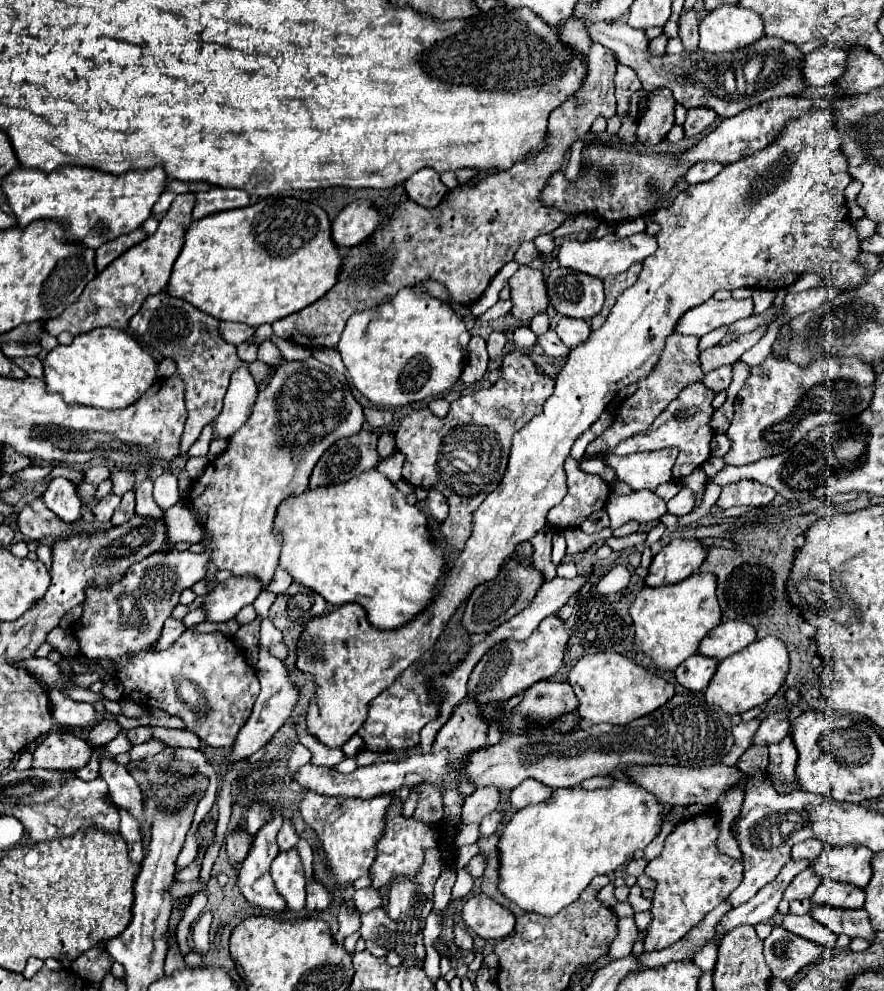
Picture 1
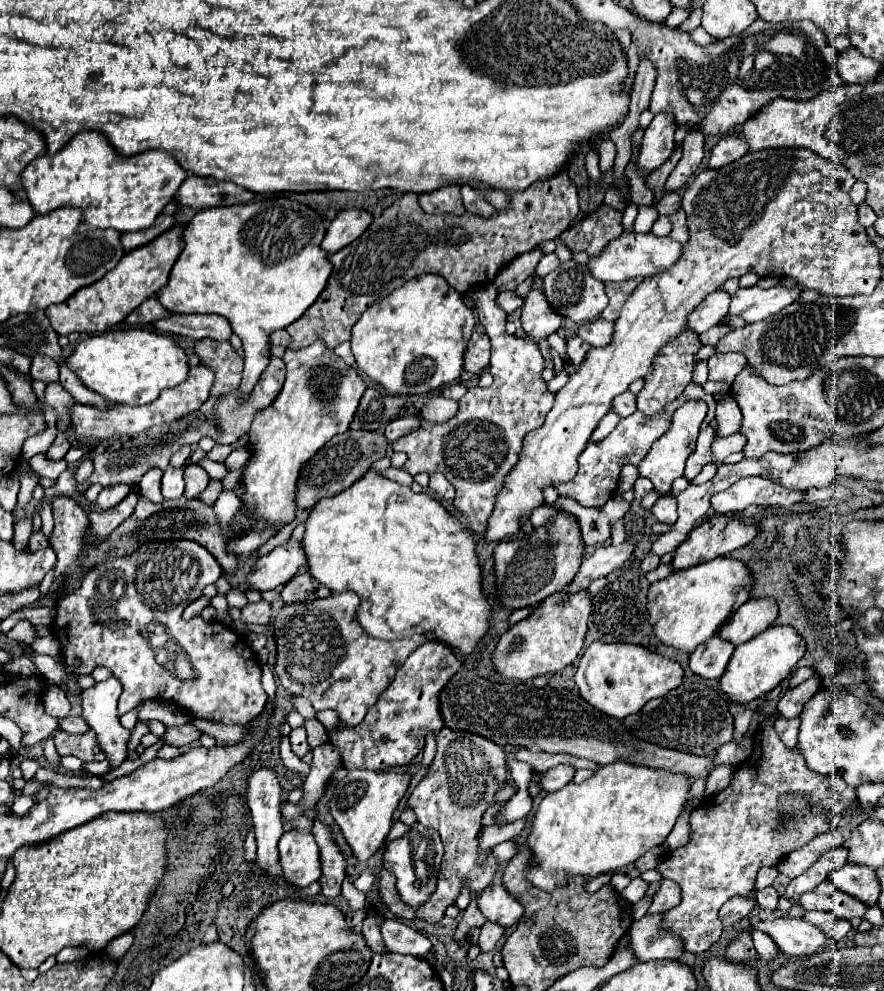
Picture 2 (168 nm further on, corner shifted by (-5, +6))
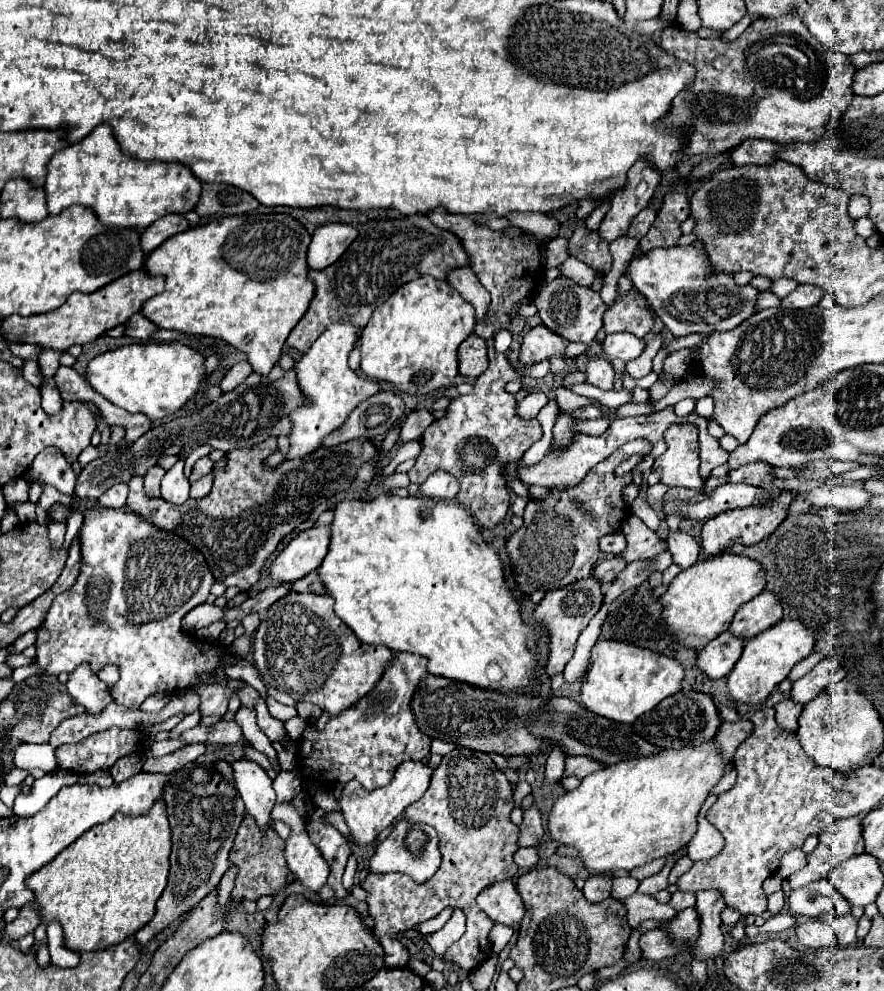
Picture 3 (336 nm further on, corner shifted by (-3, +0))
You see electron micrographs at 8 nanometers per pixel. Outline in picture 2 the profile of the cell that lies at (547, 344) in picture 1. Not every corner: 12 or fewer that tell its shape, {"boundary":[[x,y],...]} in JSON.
{"boundary":[[567,338],[567,356],[573,364],[581,360],[591,346],[581,338]]}

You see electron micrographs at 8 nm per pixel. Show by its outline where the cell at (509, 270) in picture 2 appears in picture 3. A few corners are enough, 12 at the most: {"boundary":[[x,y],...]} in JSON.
{"boundary":[[553,238],[545,246],[543,264],[559,268],[567,258],[567,240]]}

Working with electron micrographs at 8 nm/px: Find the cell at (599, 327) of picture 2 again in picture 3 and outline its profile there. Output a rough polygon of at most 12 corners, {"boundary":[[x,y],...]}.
{"boundary":[[609,334],[605,356],[629,362],[645,350],[633,334]]}

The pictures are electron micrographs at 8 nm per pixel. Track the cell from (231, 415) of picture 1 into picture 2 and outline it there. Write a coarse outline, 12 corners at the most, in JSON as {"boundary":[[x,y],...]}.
{"boundary":[[287,196],[197,212],[157,298],[225,316],[241,400],[333,272]]}

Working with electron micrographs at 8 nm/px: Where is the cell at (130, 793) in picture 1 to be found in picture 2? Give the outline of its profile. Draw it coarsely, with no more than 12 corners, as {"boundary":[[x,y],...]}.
{"boundary":[[121,682],[81,692],[83,718],[111,770],[127,760],[131,736],[117,716]]}

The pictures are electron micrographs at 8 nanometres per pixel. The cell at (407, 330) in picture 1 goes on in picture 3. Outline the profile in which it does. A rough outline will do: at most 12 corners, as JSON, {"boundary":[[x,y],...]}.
{"boundary":[[415,278],[375,308],[361,370],[429,394],[487,370],[475,308]]}

